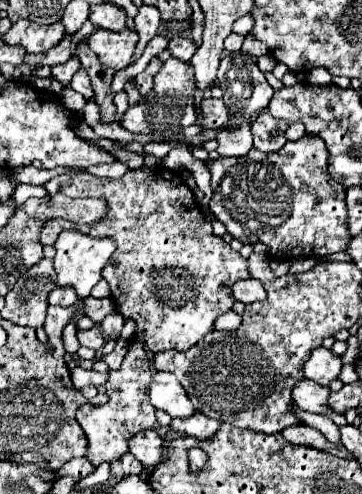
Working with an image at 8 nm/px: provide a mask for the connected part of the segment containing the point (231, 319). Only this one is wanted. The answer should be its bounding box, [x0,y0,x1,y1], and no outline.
[214,311,240,329]

